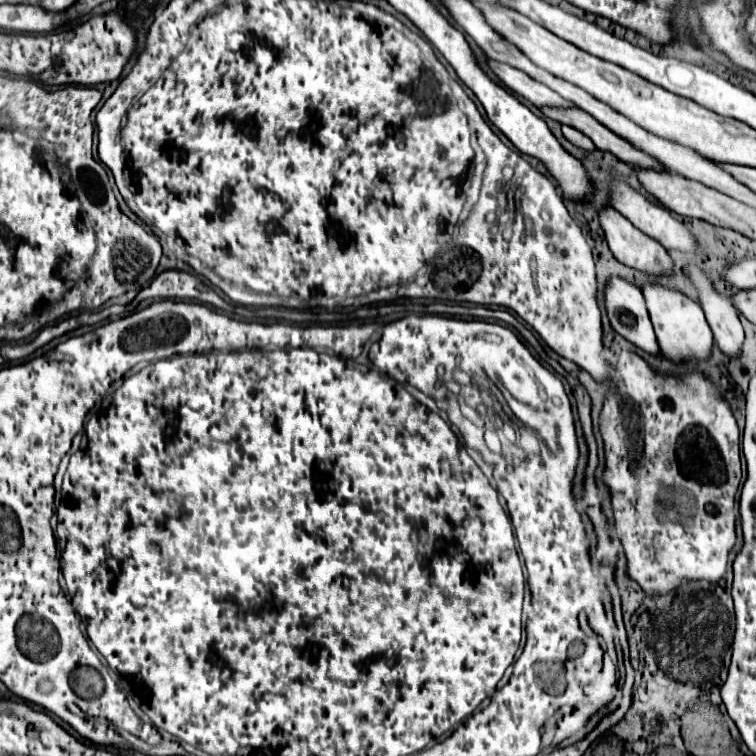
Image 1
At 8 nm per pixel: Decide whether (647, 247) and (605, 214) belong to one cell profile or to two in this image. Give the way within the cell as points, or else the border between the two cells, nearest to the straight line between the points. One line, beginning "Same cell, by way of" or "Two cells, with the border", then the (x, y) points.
Same cell, by way of (624, 243)

